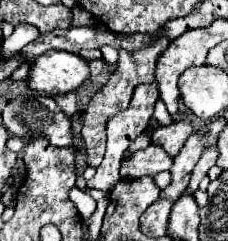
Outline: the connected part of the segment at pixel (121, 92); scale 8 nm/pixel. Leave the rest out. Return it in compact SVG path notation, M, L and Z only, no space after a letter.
M156 36L156 40L152 40L152 44L148 44L148 48L140 48L140 52L128 52L122 48L120 52L120 58L118 58L118 66L116 70L112 72L110 80L106 86L102 86L94 98L90 100L88 108L86 108L86 114L84 114L84 122L82 122L82 136L84 136L84 142L86 142L86 150L88 150L88 166L98 166L103 160L106 149L106 127L108 120L128 108L130 104L130 98L132 98L132 92L138 84L150 84L154 82L154 66L156 66L156 60L160 56L160 52L164 52L164 48L168 46L168 38L166 36Z

